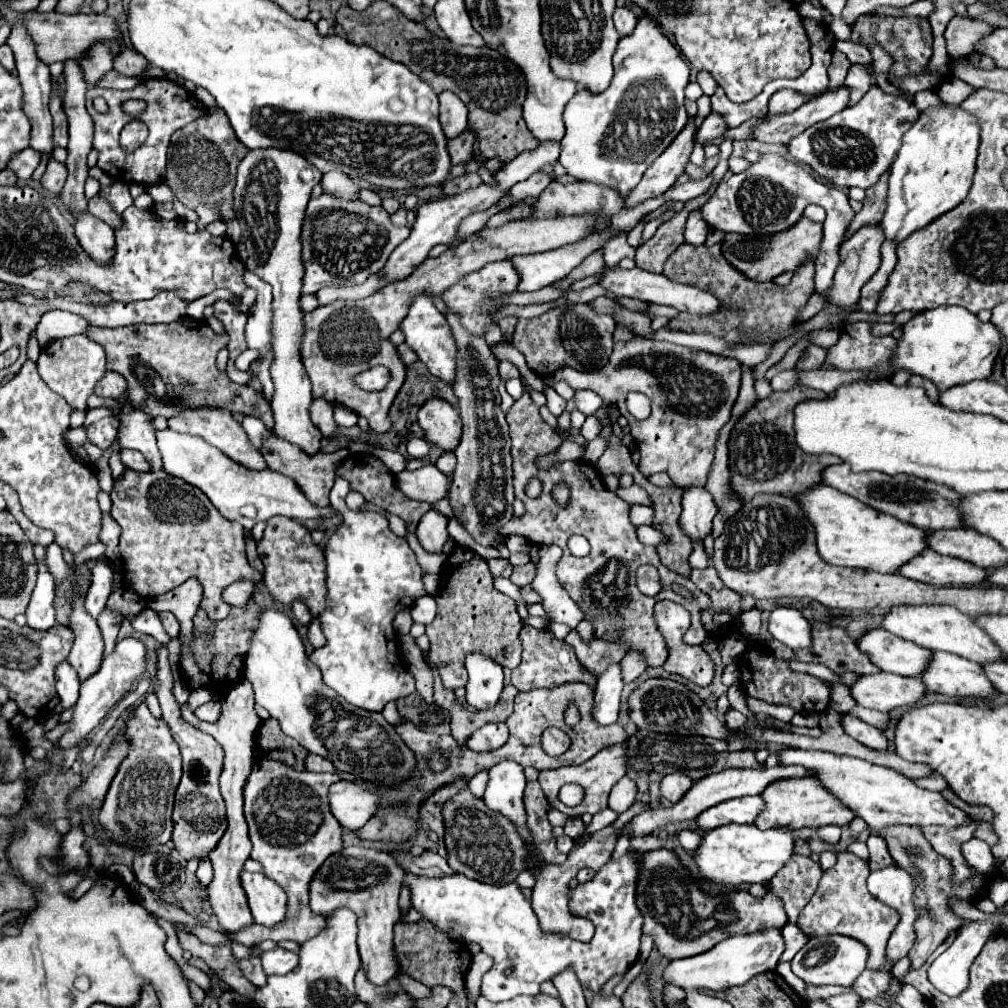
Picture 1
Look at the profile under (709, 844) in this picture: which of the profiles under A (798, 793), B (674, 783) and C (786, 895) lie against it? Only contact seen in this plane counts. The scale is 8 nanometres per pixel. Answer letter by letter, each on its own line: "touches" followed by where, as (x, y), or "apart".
A: touches (773, 826)
B: apart
C: touches (781, 868)

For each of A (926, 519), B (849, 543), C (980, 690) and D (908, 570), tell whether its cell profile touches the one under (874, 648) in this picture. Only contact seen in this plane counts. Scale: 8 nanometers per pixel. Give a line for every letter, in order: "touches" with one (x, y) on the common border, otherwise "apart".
A: apart
B: apart
C: touches (926, 663)
D: apart

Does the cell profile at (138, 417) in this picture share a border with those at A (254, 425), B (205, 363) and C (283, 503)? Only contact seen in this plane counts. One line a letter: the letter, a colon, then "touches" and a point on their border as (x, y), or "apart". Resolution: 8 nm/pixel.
A: apart
B: touches (145, 412)
C: touches (158, 449)

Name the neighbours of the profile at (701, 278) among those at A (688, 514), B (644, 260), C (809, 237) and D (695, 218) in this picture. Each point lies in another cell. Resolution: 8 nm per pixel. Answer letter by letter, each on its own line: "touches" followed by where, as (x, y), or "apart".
A: apart
B: touches (669, 255)
C: touches (740, 270)
D: touches (693, 244)

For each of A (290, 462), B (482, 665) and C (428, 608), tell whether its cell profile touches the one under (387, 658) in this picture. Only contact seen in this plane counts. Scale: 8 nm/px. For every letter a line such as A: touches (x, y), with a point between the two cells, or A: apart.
A: touches (331, 489)
B: apart
C: touches (417, 598)

